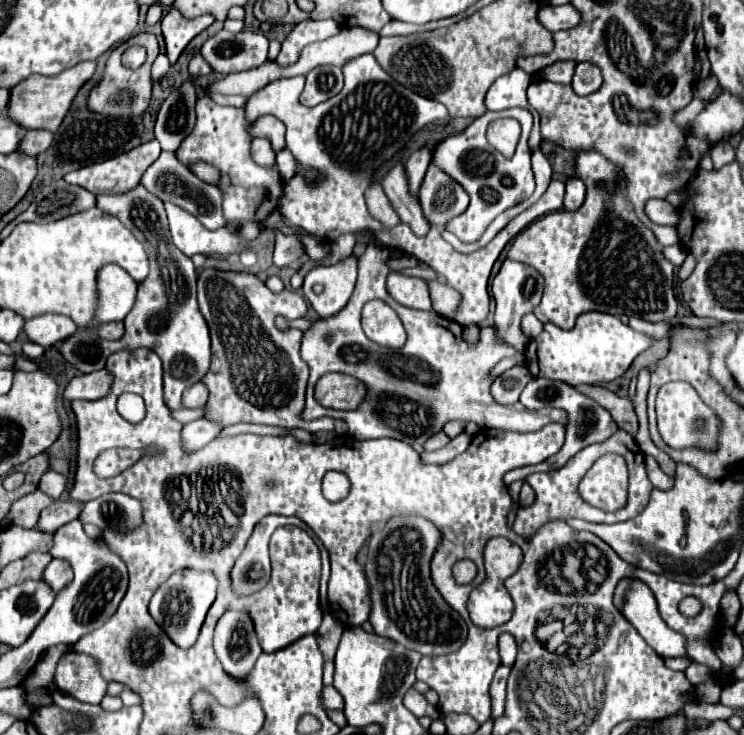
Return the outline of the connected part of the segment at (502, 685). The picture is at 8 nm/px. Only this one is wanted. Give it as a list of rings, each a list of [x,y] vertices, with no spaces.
[[[500,665],[496,675],[494,675],[494,681],[492,681],[492,687],[490,687],[490,695],[492,701],[491,717],[496,719],[504,713],[504,703],[506,703],[506,681],[508,681],[508,675],[510,675],[510,667],[508,665]]]

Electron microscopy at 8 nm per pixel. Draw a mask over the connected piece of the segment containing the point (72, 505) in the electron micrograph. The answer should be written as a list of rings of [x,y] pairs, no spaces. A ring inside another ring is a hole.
[[[58,499],[40,513],[38,529],[46,531],[46,533],[54,533],[58,527],[62,527],[62,525],[70,523],[72,519],[76,519],[80,515],[80,511],[82,511],[82,507],[76,501]]]

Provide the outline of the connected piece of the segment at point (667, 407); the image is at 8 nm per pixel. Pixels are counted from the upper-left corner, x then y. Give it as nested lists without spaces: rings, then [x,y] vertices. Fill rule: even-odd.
[[[684,381],[664,385],[656,397],[656,415],[658,415],[658,431],[660,431],[662,439],[672,449],[687,447],[697,447],[707,451],[716,449],[721,422],[718,415],[696,395],[692,385],[688,385]],[[696,417],[702,417],[706,420],[704,431],[695,429]]]

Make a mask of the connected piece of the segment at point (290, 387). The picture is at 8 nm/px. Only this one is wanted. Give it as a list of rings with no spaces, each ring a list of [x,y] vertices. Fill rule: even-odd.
[[[202,269],[198,273],[198,303],[210,327],[210,337],[212,337],[212,367],[204,379],[204,385],[210,389],[208,413],[206,413],[208,419],[218,421],[222,425],[262,423],[262,425],[278,425],[286,429],[300,427],[310,433],[334,431],[334,419],[328,417],[312,419],[312,421],[302,419],[304,395],[310,375],[306,361],[300,357],[300,345],[304,333],[300,329],[278,331],[274,327],[274,319],[278,315],[284,315],[286,319],[306,317],[308,303],[302,295],[286,289],[282,293],[272,293],[256,275],[250,273],[224,273],[214,269]]]

